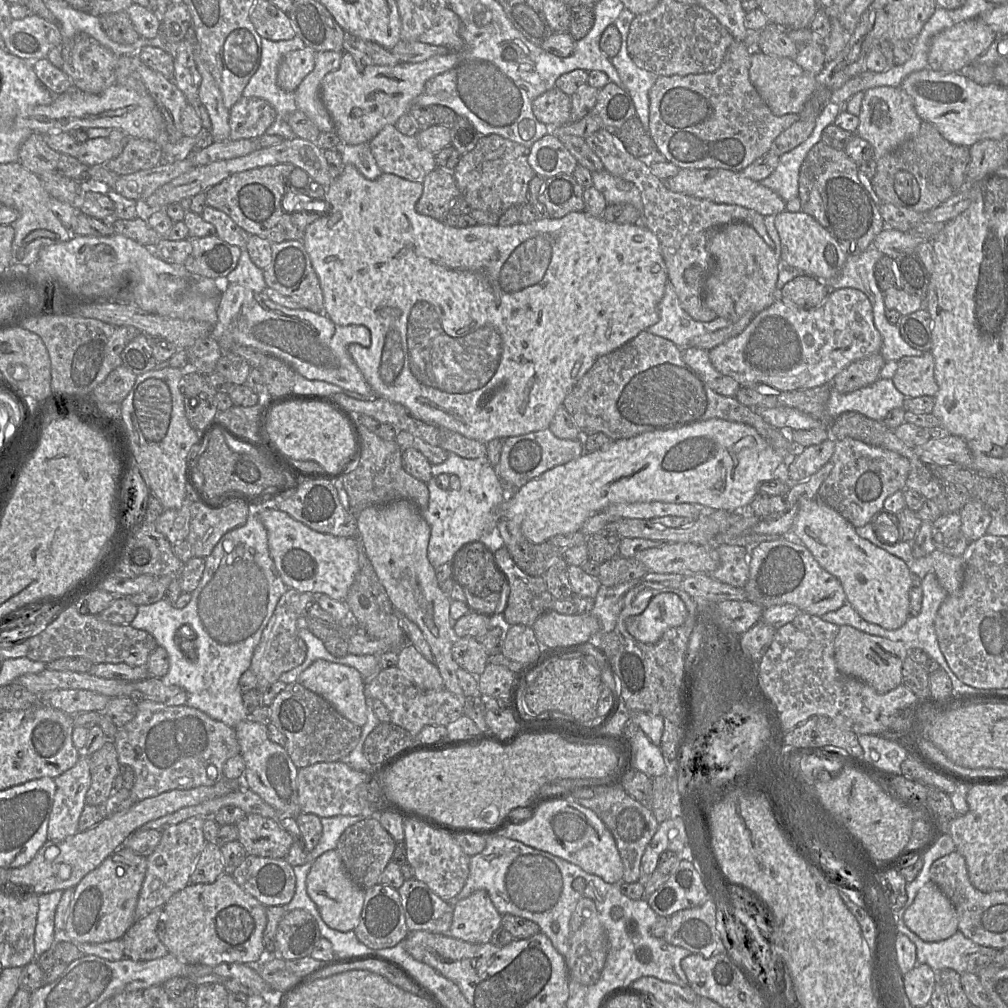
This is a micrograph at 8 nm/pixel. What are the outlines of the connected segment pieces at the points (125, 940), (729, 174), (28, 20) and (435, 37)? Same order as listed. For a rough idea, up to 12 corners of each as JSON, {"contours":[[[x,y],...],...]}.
{"contours":[[[162,908],[135,921],[121,938],[126,958],[169,952],[157,935]],[[680,169],[669,190],[763,216],[786,202],[760,182],[724,169]],[[36,14],[13,19],[3,47],[26,60],[61,44],[58,24]],[[449,7],[418,41],[459,53],[461,20]]]}

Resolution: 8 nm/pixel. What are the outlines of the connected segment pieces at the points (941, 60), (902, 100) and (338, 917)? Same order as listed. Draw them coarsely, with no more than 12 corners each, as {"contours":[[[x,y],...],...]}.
{"contours":[[[978,18],[931,39],[928,68],[960,73],[998,35]],[[902,88],[864,92],[856,134],[875,160],[922,124]],[[336,849],[313,861],[306,890],[330,928],[354,931],[365,890]]]}

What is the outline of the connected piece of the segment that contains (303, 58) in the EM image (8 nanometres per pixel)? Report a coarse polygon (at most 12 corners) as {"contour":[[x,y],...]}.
{"contour":[[307,46],[287,53],[277,85],[294,92],[314,69]]}

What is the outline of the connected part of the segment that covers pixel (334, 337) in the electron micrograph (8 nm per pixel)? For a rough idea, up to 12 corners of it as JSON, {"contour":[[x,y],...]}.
{"contour":[[259,296],[235,344],[289,361],[308,380],[377,397],[348,353],[364,325]]}

